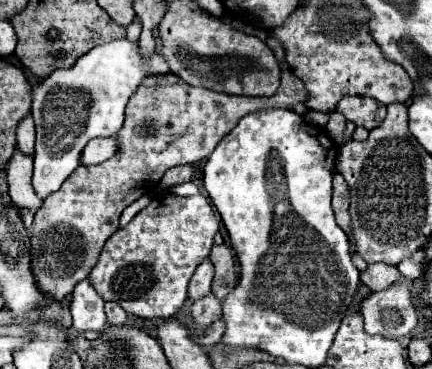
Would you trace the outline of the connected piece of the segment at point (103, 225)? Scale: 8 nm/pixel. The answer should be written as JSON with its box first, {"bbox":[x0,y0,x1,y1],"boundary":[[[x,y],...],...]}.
{"bbox":[30,71,308,301],"boundary":[[[282,71],[278,93],[272,97],[224,95],[192,87],[176,75],[144,81],[130,97],[126,121],[116,135],[122,147],[100,165],[80,165],[56,193],[44,199],[42,209],[34,215],[30,255],[40,289],[58,301],[70,295],[74,285],[90,275],[106,239],[118,229],[118,217],[124,207],[140,199],[148,191],[150,181],[158,181],[170,167],[196,163],[208,157],[244,115],[260,109],[292,109],[306,101],[308,91],[292,71]]]}

